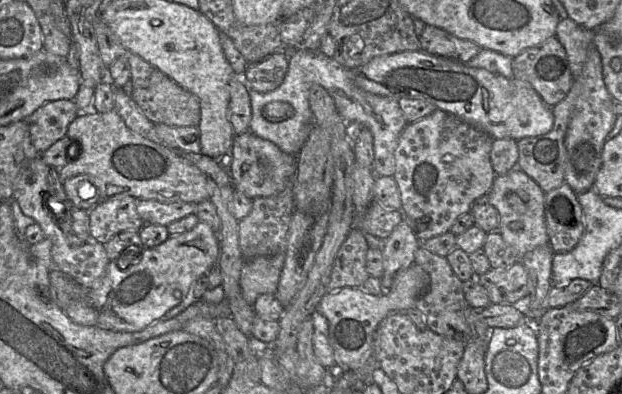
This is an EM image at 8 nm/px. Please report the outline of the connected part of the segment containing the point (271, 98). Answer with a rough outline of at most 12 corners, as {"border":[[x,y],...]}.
{"border":[[320,49],[290,53],[284,81],[249,89],[249,131],[298,155],[321,85],[344,121],[371,130],[376,176],[394,176],[408,124]]}

